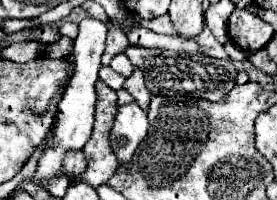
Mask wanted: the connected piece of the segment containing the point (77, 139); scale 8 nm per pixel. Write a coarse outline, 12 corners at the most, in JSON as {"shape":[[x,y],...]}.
{"shape":[[80,21],[76,73],[56,135],[32,179],[60,175],[64,153],[82,149],[94,127],[96,79],[106,25]]}

